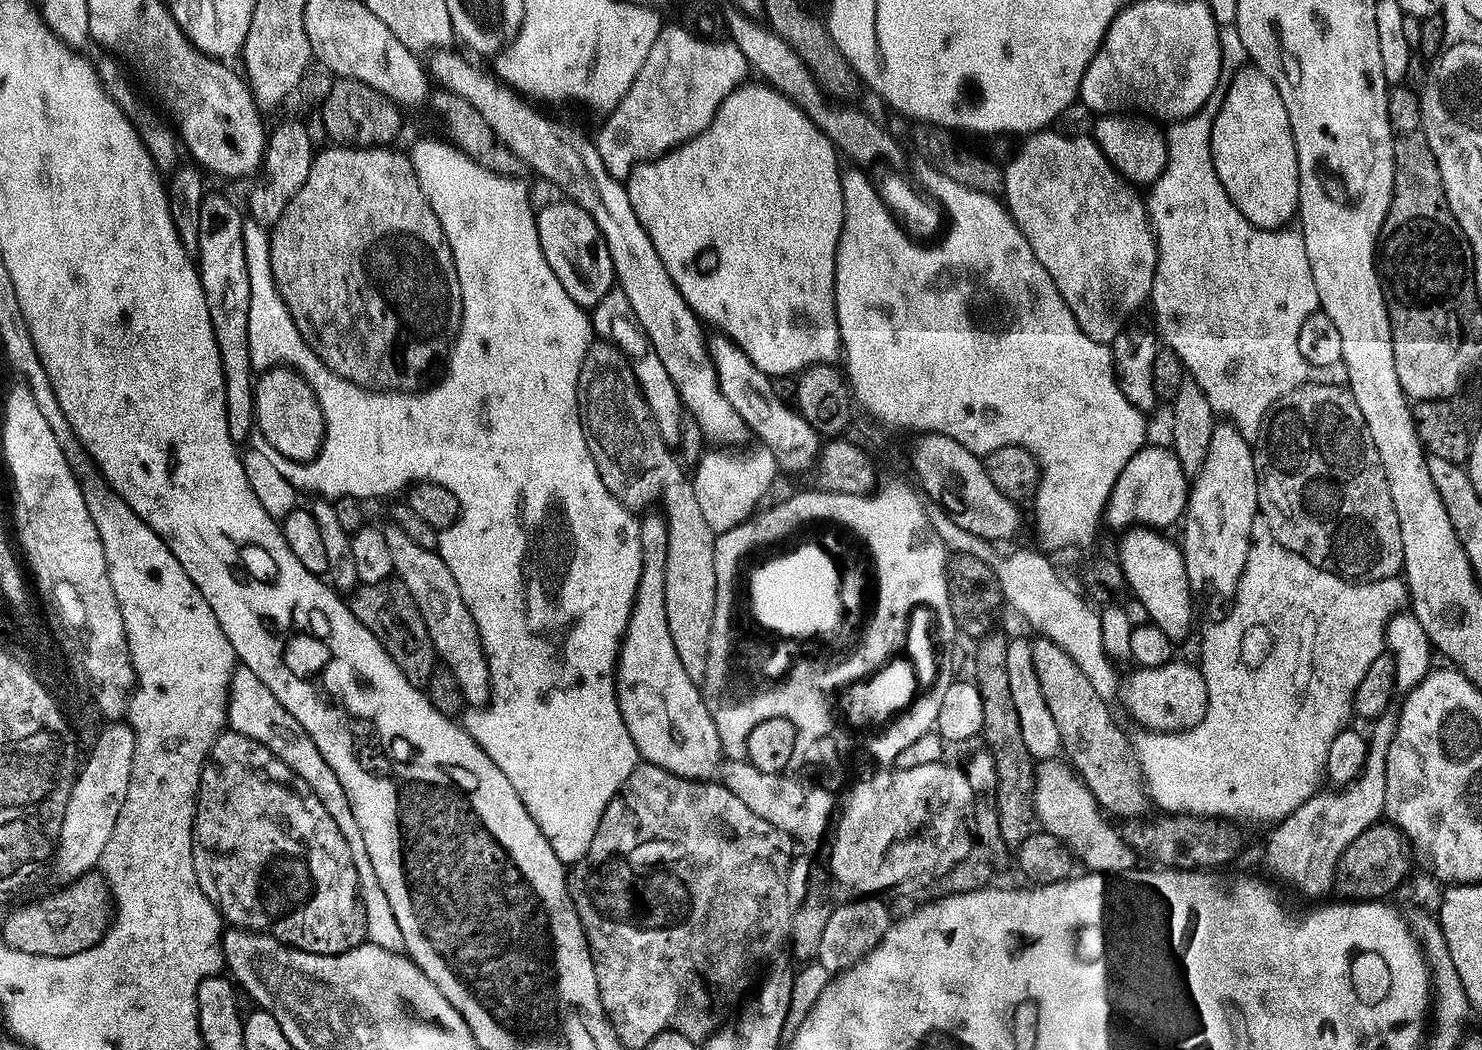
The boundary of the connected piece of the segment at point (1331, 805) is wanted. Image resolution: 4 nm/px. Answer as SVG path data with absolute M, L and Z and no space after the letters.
M1385 714L1381 716L1379 719L1375 721L1371 726L1372 734L1370 733L1370 739L1367 741L1368 743L1368 757L1365 760L1364 769L1358 777L1352 783L1345 785L1341 788L1333 789L1334 792L1327 792L1327 790L1321 791L1317 793L1315 796L1311 796L1306 802L1302 804L1298 808L1298 810L1294 810L1286 817L1285 820L1279 821L1271 829L1272 832L1268 836L1268 841L1264 844L1264 868L1266 871L1269 872L1267 875L1271 877L1273 881L1281 880L1284 884L1289 884L1290 887L1293 888L1296 892L1301 892L1304 896L1309 896L1312 899L1312 902L1319 901L1321 898L1327 897L1324 896L1329 891L1330 893L1333 891L1334 888L1334 881L1336 878L1336 867L1340 865L1340 859L1342 858L1342 854L1346 850L1346 846L1350 846L1350 842L1354 842L1354 838L1358 838L1358 834L1362 834L1368 828L1371 828L1373 824L1377 823L1385 815L1385 802L1386 802L1386 754L1390 750L1390 742L1394 738L1394 734L1396 733L1396 716L1392 714Z

